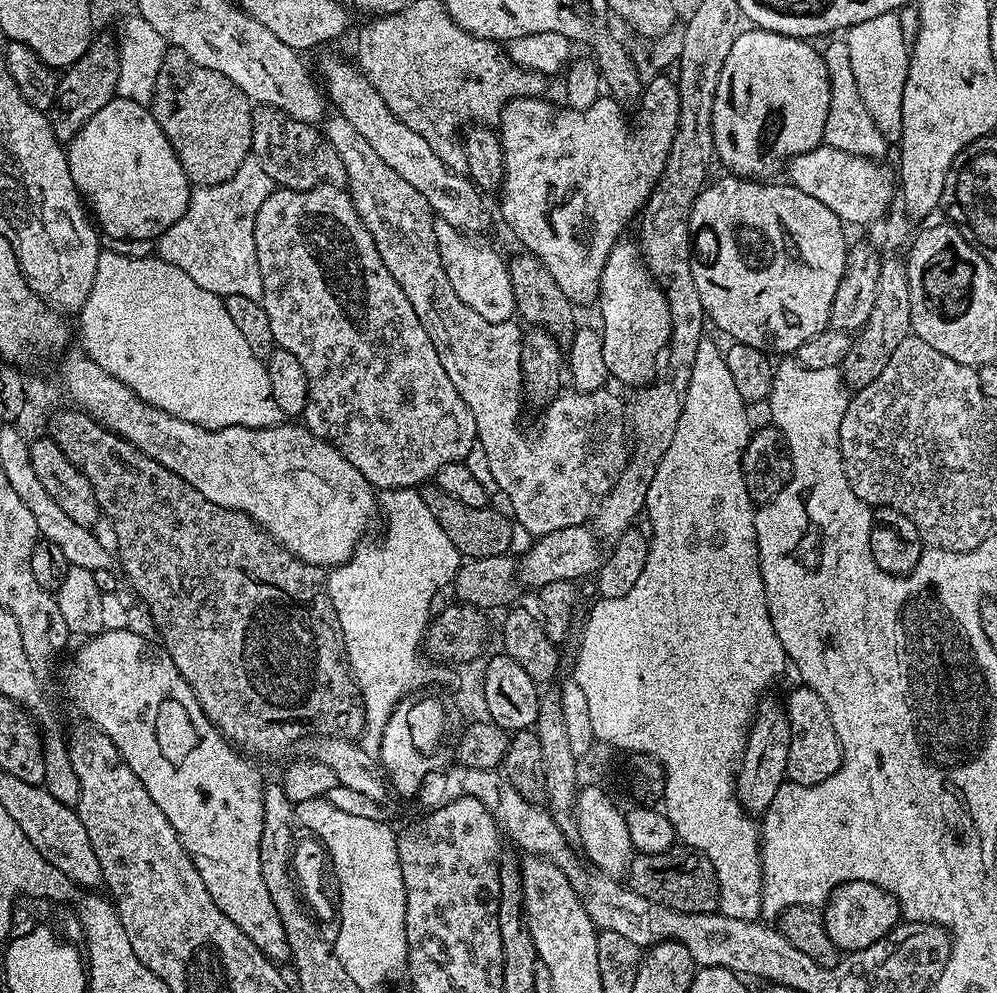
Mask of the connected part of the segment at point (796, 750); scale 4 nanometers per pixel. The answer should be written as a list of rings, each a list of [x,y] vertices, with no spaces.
[[[797,686],[786,699],[786,707],[790,722],[787,779],[802,784],[826,782],[826,778],[840,768],[840,739],[834,730],[834,722],[830,722],[830,710],[826,710],[826,702],[818,698],[813,688]]]

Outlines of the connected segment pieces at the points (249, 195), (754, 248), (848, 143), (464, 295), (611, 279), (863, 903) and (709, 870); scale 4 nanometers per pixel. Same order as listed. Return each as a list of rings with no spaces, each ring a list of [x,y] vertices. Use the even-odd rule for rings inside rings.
[[[253,154],[244,159],[226,182],[193,187],[186,214],[158,238],[159,259],[178,266],[182,274],[190,274],[202,290],[210,290],[215,296],[242,294],[242,298],[262,301],[258,254],[248,244],[254,244],[256,215],[273,190],[274,183]],[[232,244],[244,244],[244,248],[232,248]]]
[[[724,174],[721,180],[716,180],[713,184],[711,181],[707,186],[701,188],[699,194],[696,195],[696,201],[690,210],[690,214],[696,212],[696,220],[698,220],[696,224],[702,224],[702,228],[690,233],[690,247],[704,246],[702,248],[704,252],[692,252],[692,254],[698,254],[698,256],[692,256],[690,270],[694,274],[694,286],[698,286],[698,298],[702,298],[705,317],[711,323],[713,320],[729,336],[727,338],[729,341],[754,346],[765,354],[773,354],[772,352],[795,354],[798,346],[802,346],[802,342],[814,338],[814,334],[818,334],[828,327],[830,306],[834,302],[838,282],[842,282],[842,274],[846,270],[850,240],[844,237],[846,228],[842,221],[830,209],[822,206],[822,202],[818,202],[818,198],[810,198],[810,194],[802,194],[802,190],[798,190],[793,184],[787,182],[772,183],[776,182],[761,182],[756,178],[741,178],[735,174]]]
[[[832,38],[828,42],[829,44],[822,48],[830,78],[830,110],[826,114],[823,143],[829,148],[847,152],[876,154],[872,152],[880,152],[886,148],[886,141],[882,138],[878,126],[874,126],[874,118],[870,118],[870,113],[866,111],[866,105],[862,102],[862,94],[858,94],[858,82],[854,78],[854,70],[850,67],[848,41],[844,38]]]
[[[433,219],[432,229],[446,278],[450,278],[450,286],[454,286],[454,294],[458,294],[458,298],[462,298],[470,310],[482,314],[486,322],[501,324],[512,320],[516,303],[505,257],[500,257],[488,244],[475,244],[471,235],[458,231],[445,220]]]
[[[625,242],[617,243],[613,248],[608,260],[604,263],[604,269],[600,275],[600,320],[604,323],[602,327],[602,358],[605,359],[606,368],[609,375],[624,384],[640,386],[647,383],[656,366],[660,351],[667,349],[672,336],[672,319],[670,318],[670,308],[664,295],[660,293],[655,280],[648,274],[644,267],[637,249],[632,248]]]
[[[851,880],[833,888],[823,905],[822,915],[824,917],[824,929],[830,938],[830,942],[834,942],[837,949],[844,954],[861,952],[866,950],[866,946],[874,946],[874,942],[878,942],[886,934],[890,934],[902,920],[900,903],[889,892],[882,890],[882,886],[874,886],[874,882],[862,882],[861,880]]]
[[[676,844],[665,852],[654,855],[639,853],[633,857],[630,865],[632,891],[640,897],[662,904],[680,913],[710,913],[720,907],[718,878],[714,866],[704,854]]]

